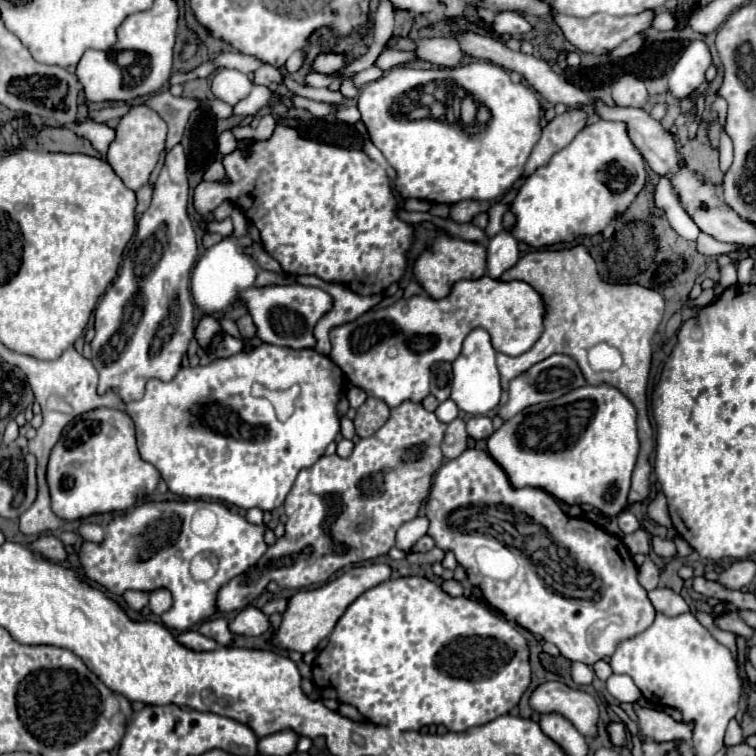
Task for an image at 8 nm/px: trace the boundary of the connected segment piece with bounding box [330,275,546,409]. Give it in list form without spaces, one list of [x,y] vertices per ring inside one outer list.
[[[482,275],[480,279],[468,279],[468,281],[456,281],[452,285],[452,291],[444,299],[432,299],[428,295],[414,295],[408,299],[398,299],[390,307],[382,307],[376,311],[366,311],[358,319],[338,325],[330,331],[330,359],[344,371],[344,375],[352,381],[352,385],[364,389],[370,397],[382,399],[390,409],[398,407],[404,401],[420,403],[430,391],[430,367],[438,361],[454,361],[460,355],[464,337],[480,327],[488,331],[494,351],[518,357],[534,347],[534,343],[540,339],[544,331],[544,315],[546,305],[542,295],[534,287],[530,287],[524,281],[502,281],[492,279],[488,275]]]

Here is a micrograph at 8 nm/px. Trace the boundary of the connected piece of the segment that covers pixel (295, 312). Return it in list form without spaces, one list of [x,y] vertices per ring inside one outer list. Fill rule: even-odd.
[[[298,283],[250,287],[250,291],[244,291],[240,299],[244,299],[248,313],[258,327],[258,339],[290,349],[312,349],[316,345],[314,327],[320,317],[324,317],[332,309],[332,297],[326,291],[316,287],[304,287]]]

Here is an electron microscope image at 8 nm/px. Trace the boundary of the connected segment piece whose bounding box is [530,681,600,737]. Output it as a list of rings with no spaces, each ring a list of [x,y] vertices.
[[[542,683],[530,697],[530,707],[536,713],[558,713],[566,717],[584,737],[596,737],[598,733],[598,705],[592,695],[570,689],[564,683]]]

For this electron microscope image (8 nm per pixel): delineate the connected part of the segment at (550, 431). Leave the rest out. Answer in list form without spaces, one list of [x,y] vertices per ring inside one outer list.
[[[608,383],[584,385],[562,399],[528,407],[488,439],[488,453],[506,471],[512,487],[540,487],[568,505],[586,503],[610,517],[628,503],[638,447],[636,409]]]

